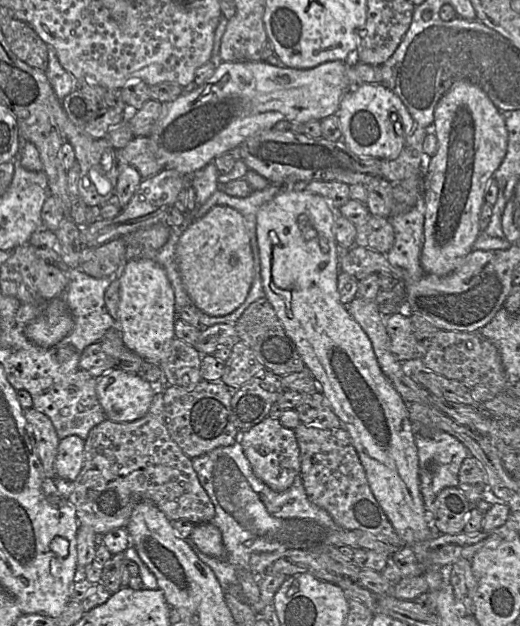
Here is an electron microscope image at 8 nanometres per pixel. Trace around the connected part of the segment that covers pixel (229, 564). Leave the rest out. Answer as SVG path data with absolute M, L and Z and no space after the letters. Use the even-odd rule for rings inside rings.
M236 442L230 446L217 447L201 456L192 459L192 466L198 480L212 501L215 508L214 523L221 531L222 540L226 549L225 558L215 558L202 553L193 540L186 541L198 558L208 565L214 572L224 592L237 598L243 598L242 589L238 582L238 569L250 569L250 557L254 553L286 551L290 549L311 549L321 545L345 546L340 544L340 532L345 531L335 523L331 515L323 508L312 503L303 486L300 474L293 484L283 492L276 492L259 480L253 473L242 446Z

